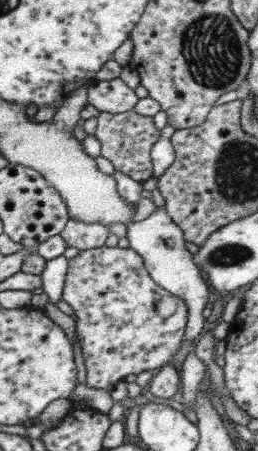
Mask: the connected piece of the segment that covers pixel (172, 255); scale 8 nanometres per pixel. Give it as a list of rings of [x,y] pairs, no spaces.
[[[165,205],[156,207],[148,217],[137,223],[128,223],[125,227],[125,237],[128,240],[129,248],[143,256],[144,264],[151,273],[152,280],[155,280],[156,285],[165,292],[179,297],[187,306],[187,333],[184,338],[190,340],[203,334],[208,328],[202,317],[202,310],[209,306],[209,287],[202,281],[198,266],[195,265],[190,252],[186,251],[184,247],[183,232],[168,216]]]

